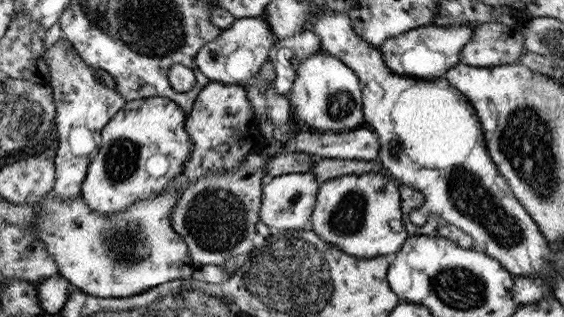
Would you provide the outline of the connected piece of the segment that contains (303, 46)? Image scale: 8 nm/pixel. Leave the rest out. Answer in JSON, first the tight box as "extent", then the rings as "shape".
{"extent":[267,29,320,95],"shape":[[[309,29],[275,41],[267,56],[267,60],[274,67],[274,90],[278,94],[287,95],[293,83],[294,68],[298,67],[306,57],[309,57],[309,54],[320,49],[320,37]]]}

